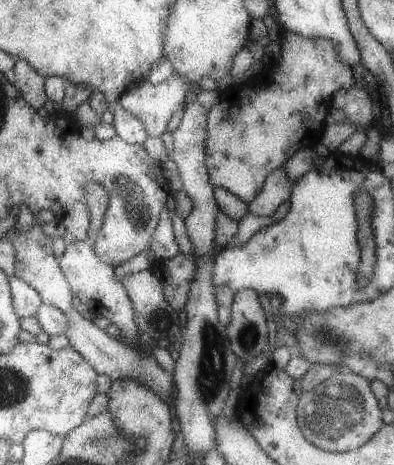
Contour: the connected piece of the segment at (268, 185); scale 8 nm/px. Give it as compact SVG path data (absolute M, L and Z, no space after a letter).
M276 169L264 181L256 196L247 204L249 212L259 217L273 216L278 206L290 198L284 170Z

